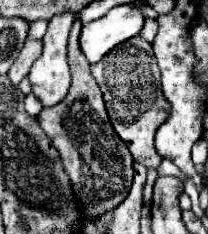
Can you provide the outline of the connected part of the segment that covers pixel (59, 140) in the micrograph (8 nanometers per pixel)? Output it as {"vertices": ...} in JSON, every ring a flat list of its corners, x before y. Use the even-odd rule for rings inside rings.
{"vertices":[[75,16,67,46,67,60,73,76,69,94,59,104,43,108,37,120,45,134,51,138,53,146,59,150,63,166,71,178,75,196,79,198,87,218,97,218,125,200,133,182,133,156,125,142,113,132,99,86,89,72,89,62,79,50,79,32,81,20,79,16]]}

